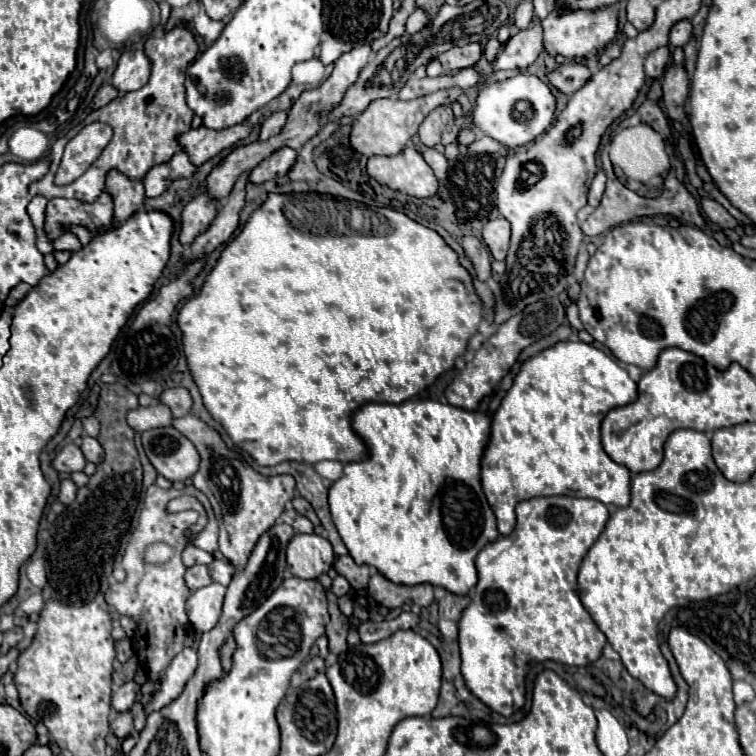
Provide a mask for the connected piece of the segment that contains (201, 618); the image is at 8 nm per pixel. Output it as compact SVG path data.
M211 582L209 586L203 586L189 596L187 616L189 616L189 622L193 624L195 630L207 632L217 624L225 590L227 590L225 586Z

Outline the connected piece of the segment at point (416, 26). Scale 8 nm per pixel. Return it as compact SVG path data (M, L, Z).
M415 8L415 12L407 18L407 32L419 32L421 28L425 28L429 24L429 14L423 8Z

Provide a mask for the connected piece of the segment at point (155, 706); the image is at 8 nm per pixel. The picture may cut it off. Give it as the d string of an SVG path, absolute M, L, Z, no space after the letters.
M183 648L171 660L171 664L165 668L161 688L153 694L151 702L145 706L145 714L161 710L171 700L175 700L181 694L181 690L185 688L187 680L193 676L195 668L197 668L197 652L195 652L195 648Z

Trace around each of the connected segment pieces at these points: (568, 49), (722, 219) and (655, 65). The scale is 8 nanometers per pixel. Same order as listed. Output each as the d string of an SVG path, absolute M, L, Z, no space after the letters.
M555 4L549 12L549 16L541 22L541 26L543 26L545 50L551 56L561 54L569 62L573 62L575 58L595 58L615 38L617 16L613 14L611 8L603 8L603 10L597 10L597 12L585 12L585 10L569 12L569 10L561 10Z
M703 198L701 200L701 208L707 214L707 218L711 222L719 224L721 228L735 228L737 226L737 220L719 202L715 202L713 198Z
M661 46L657 50L653 50L647 60L645 60L645 74L649 78L661 78L665 74L667 64L671 62L671 52L667 46Z

